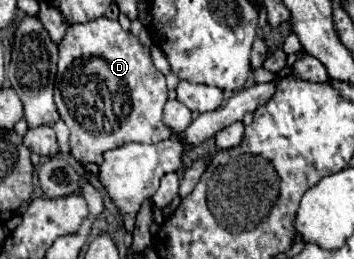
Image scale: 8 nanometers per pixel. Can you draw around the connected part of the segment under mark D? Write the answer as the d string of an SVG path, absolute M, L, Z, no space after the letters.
M99 17L95 21L89 21L85 25L69 25L65 39L59 43L59 71L57 71L57 79L55 79L55 105L57 111L61 115L61 119L65 121L65 125L69 127L69 145L71 145L71 155L79 161L79 163L101 163L103 161L103 151L107 149L117 149L125 143L137 141L137 143L157 143L163 139L171 139L175 133L171 127L165 125L163 121L163 107L167 103L167 85L165 85L165 75L159 73L153 65L151 59L151 49L147 45L143 45L139 41L139 37L135 37L131 31L121 29L119 21L111 21L107 17Z

